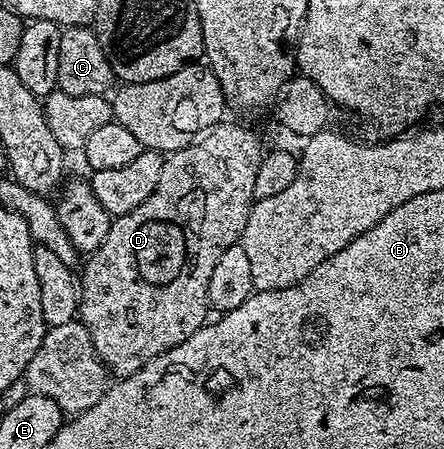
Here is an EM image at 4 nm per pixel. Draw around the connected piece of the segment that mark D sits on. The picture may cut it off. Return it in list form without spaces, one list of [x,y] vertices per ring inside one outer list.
[[[231,119],[221,121],[213,129],[191,141],[186,147],[175,149],[173,153],[165,156],[162,179],[158,179],[158,187],[154,187],[154,195],[150,195],[150,199],[146,199],[146,203],[134,207],[134,211],[115,218],[110,231],[106,231],[106,239],[102,239],[99,247],[83,262],[84,274],[81,272],[78,277],[80,286],[78,319],[88,328],[88,334],[94,343],[94,351],[99,355],[100,362],[108,368],[108,372],[113,378],[128,377],[134,371],[146,367],[146,363],[150,363],[150,359],[170,351],[170,347],[178,347],[178,343],[190,339],[190,335],[194,335],[194,331],[198,331],[209,320],[210,274],[214,272],[214,267],[218,264],[222,251],[226,247],[237,244],[244,233],[246,219],[252,210],[253,201],[256,200],[254,178],[258,175],[258,167],[262,163],[265,152],[265,146],[260,146],[260,137],[254,130],[247,129],[246,126],[239,125],[238,122],[231,121]]]

